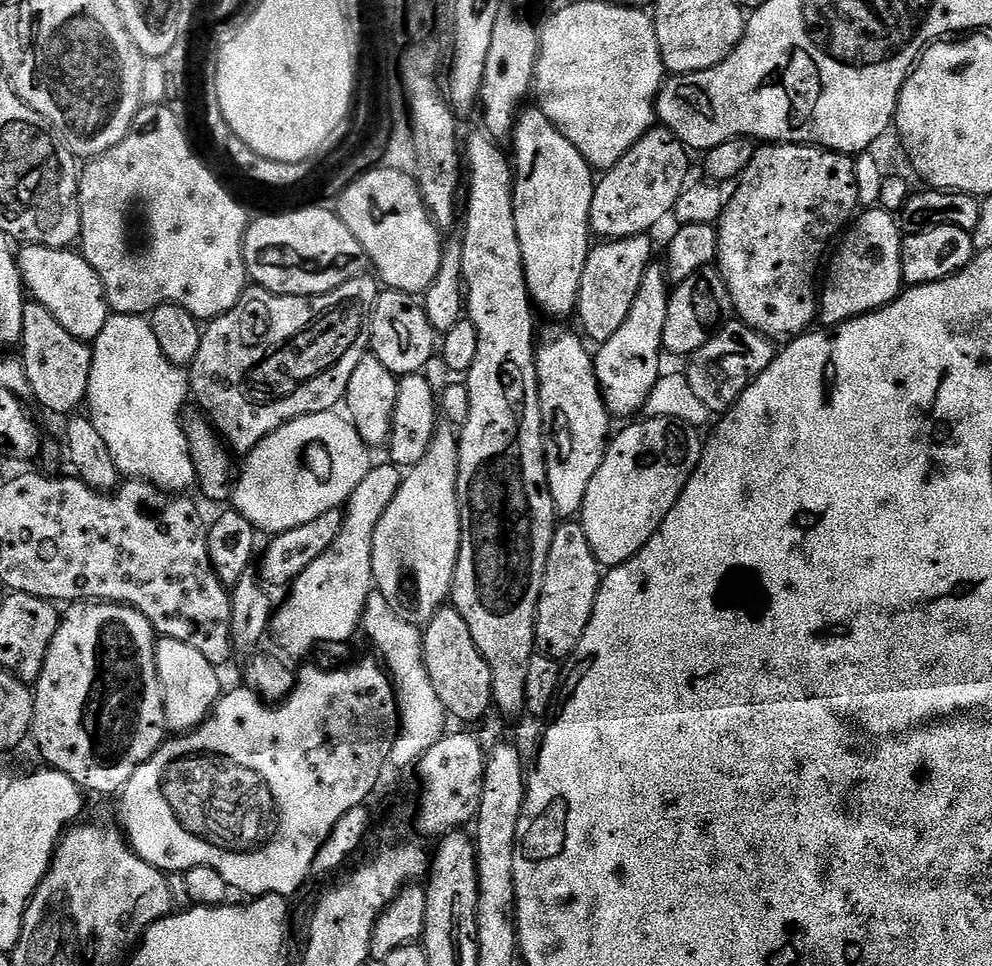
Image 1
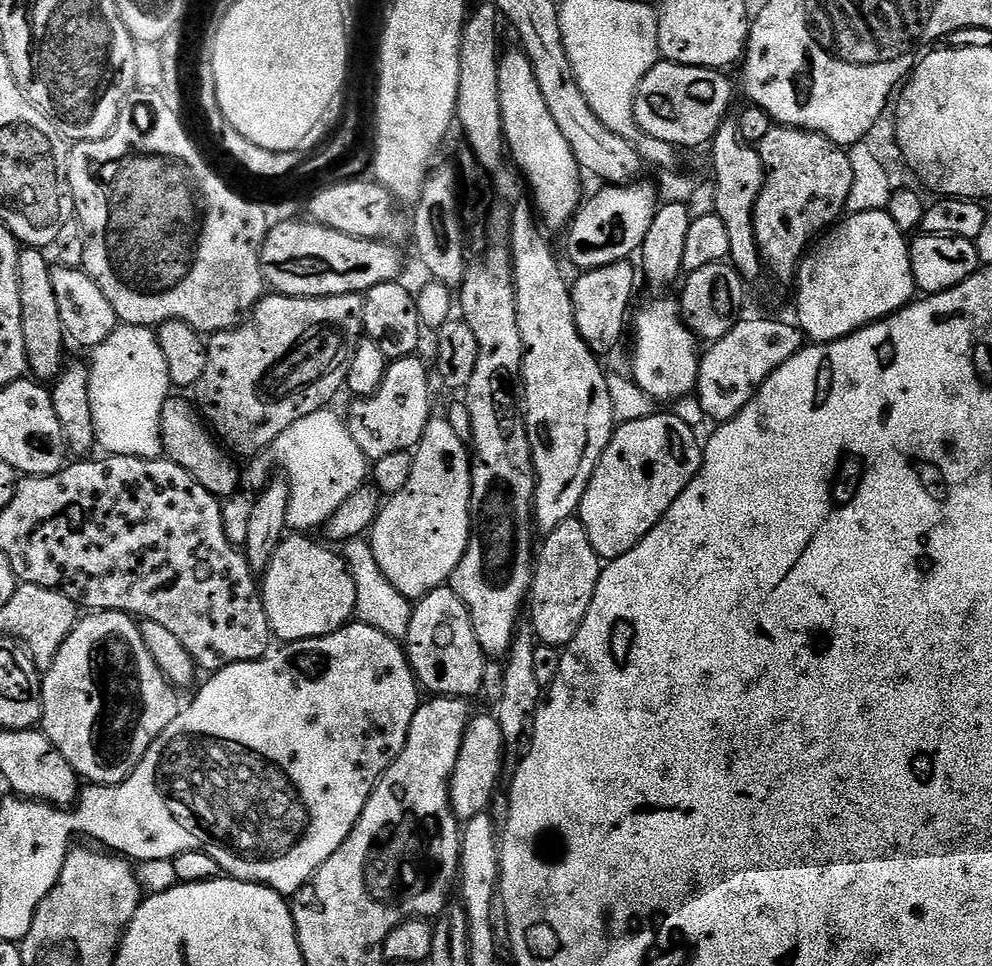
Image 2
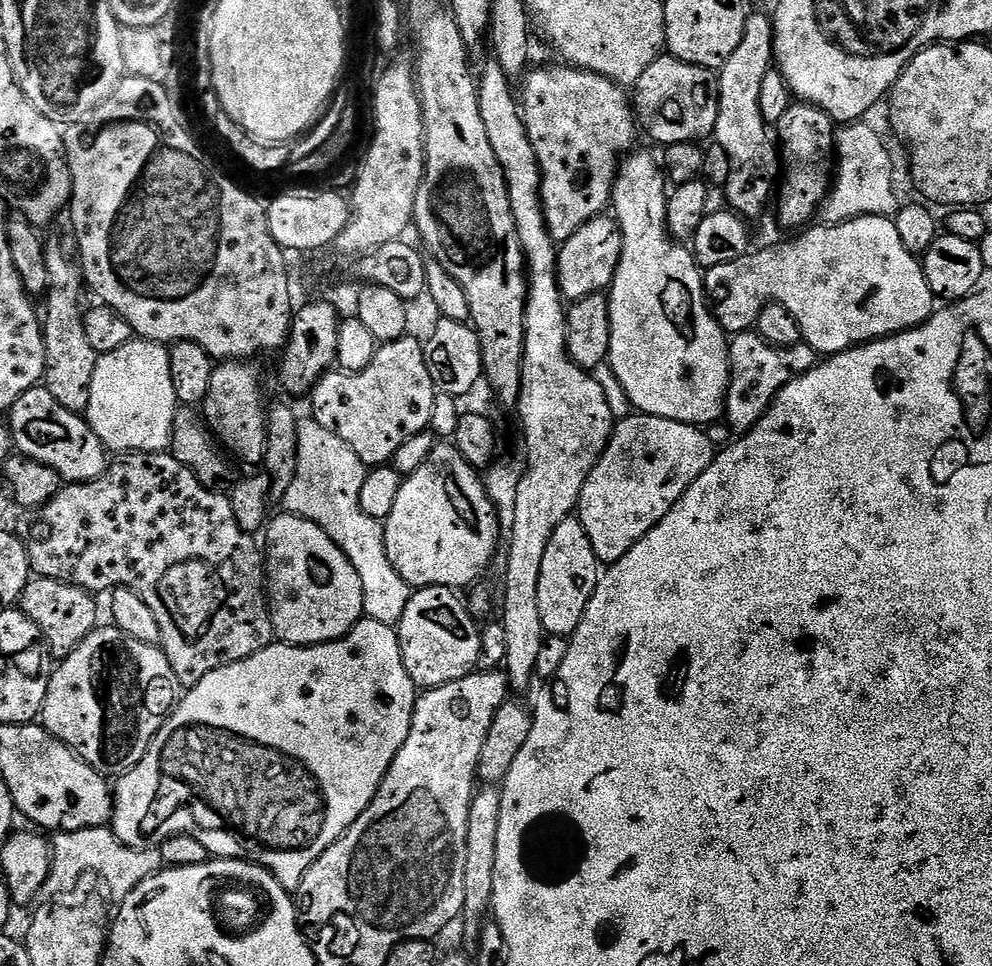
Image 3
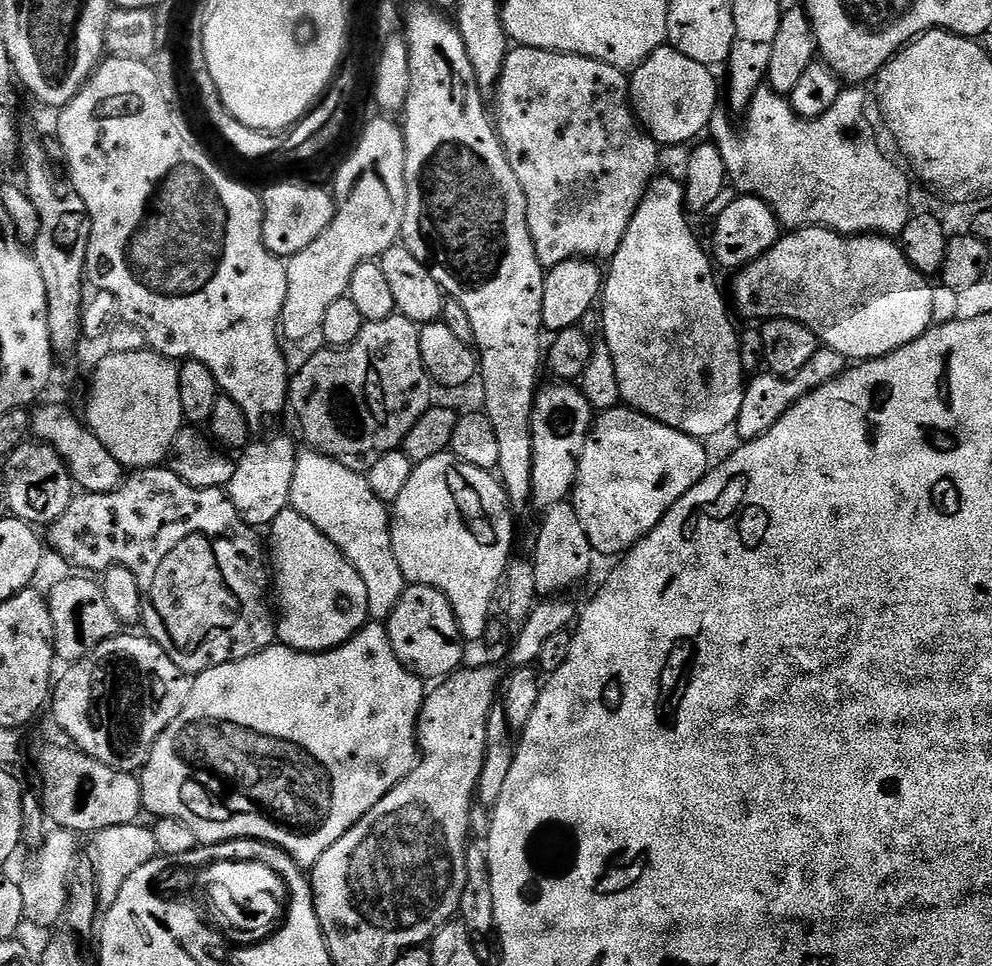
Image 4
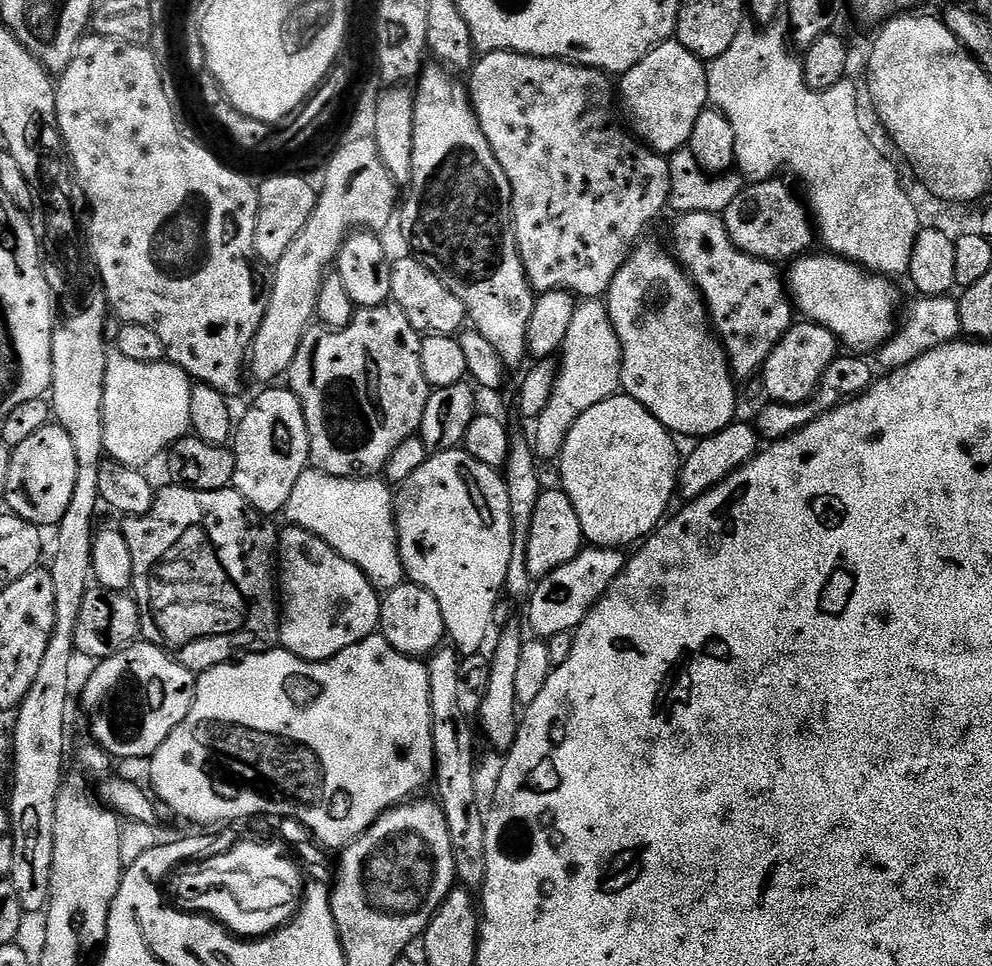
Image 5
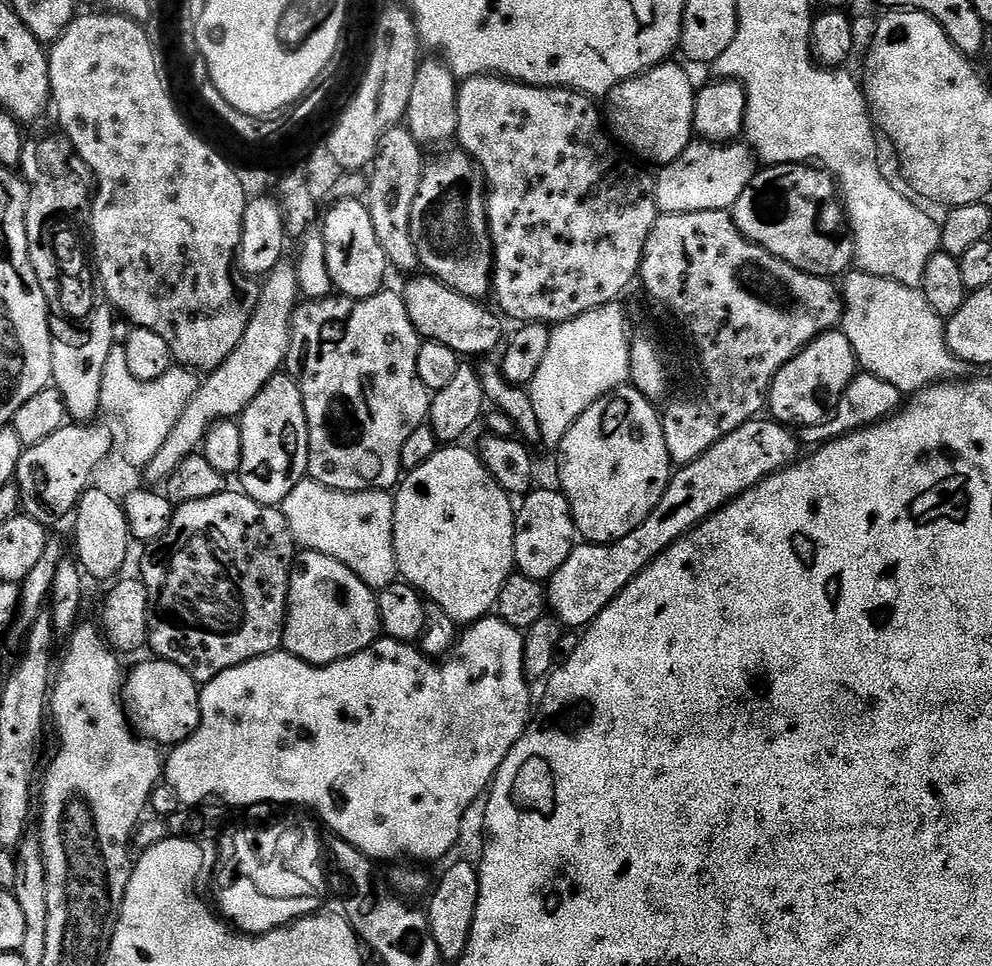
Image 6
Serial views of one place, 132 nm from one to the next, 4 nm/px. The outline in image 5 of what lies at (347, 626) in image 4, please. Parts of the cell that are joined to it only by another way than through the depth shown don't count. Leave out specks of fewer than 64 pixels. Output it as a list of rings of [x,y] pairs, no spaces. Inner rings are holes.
[[[288,526],[285,529],[278,536],[278,596],[282,601],[279,647],[303,660],[323,662],[377,631],[381,597],[364,572],[338,555],[322,538],[301,528]]]

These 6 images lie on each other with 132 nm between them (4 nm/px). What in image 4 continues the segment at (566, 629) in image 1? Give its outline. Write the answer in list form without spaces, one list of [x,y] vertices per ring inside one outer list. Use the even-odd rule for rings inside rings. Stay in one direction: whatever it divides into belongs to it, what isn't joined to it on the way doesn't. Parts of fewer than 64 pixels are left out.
[[[571,503],[556,504],[543,513],[544,521],[540,524],[540,533],[536,536],[536,553],[530,556],[534,565],[534,582],[536,591],[541,597],[551,598],[567,593],[567,588],[580,584],[588,576],[592,568],[594,553],[590,546],[590,538],[586,538],[586,530],[582,530],[582,522],[578,522],[578,514],[573,510]]]

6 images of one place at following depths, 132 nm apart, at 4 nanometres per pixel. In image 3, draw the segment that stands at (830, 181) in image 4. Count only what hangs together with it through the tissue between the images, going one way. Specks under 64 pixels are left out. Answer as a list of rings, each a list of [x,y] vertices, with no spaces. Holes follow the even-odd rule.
[[[853,122],[839,129],[834,153],[832,187],[818,213],[825,225],[841,224],[859,216],[895,217],[896,184],[892,181],[892,156],[884,140],[868,122]]]

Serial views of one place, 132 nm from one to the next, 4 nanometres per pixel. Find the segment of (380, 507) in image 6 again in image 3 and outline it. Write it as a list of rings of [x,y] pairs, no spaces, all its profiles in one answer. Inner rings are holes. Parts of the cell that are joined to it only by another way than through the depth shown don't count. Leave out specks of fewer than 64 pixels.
[[[301,419],[298,426],[298,460],[294,482],[290,482],[290,490],[286,490],[282,504],[283,507],[288,507],[285,509],[291,515],[301,516],[316,523],[341,548],[342,554],[353,564],[354,570],[361,576],[364,616],[374,622],[396,626],[399,625],[402,614],[406,614],[406,602],[410,602],[414,589],[401,578],[386,554],[383,523],[370,518],[362,510],[360,495],[365,475],[365,464],[350,450],[350,446],[346,446],[346,442],[342,442],[342,438],[318,426],[318,422],[314,419]]]

